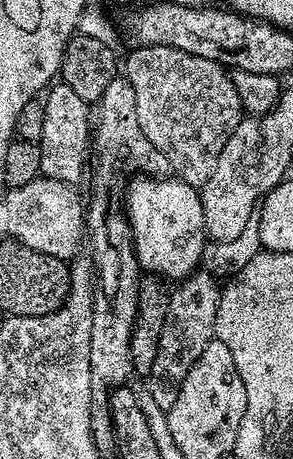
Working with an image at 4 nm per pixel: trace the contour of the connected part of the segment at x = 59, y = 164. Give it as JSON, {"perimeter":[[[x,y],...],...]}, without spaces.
{"perimeter":[[[64,83],[55,84],[46,95],[42,101],[44,131],[42,138],[36,142],[40,147],[41,176],[54,177],[67,185],[77,186],[86,169],[86,155],[92,151],[91,102],[80,99],[80,95],[76,95],[76,91]]]}

